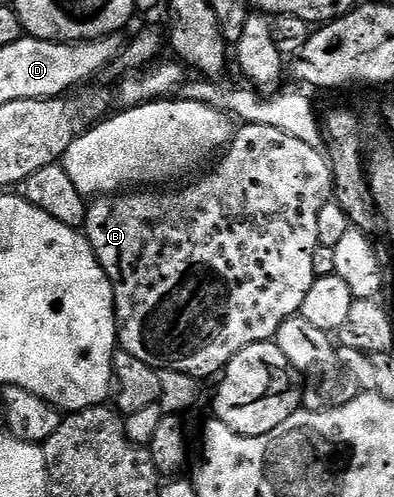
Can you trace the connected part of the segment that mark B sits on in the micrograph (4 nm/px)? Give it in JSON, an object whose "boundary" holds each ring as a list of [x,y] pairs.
{"boundary":[[[243,123],[238,130],[234,132],[233,138],[227,144],[225,150],[218,156],[219,164],[212,169],[208,175],[200,174],[196,183],[191,183],[188,187],[183,187],[180,191],[171,191],[175,189],[135,189],[130,193],[116,193],[114,195],[105,195],[96,198],[94,202],[88,206],[87,221],[85,224],[85,234],[87,236],[87,244],[93,249],[93,253],[97,257],[99,267],[105,269],[105,273],[109,277],[109,281],[113,285],[113,297],[115,298],[115,325],[117,328],[117,343],[120,348],[129,353],[133,353],[133,357],[137,357],[137,361],[145,361],[145,365],[154,367],[159,371],[176,371],[177,373],[189,373],[193,377],[197,377],[200,381],[207,381],[210,375],[218,376],[226,367],[233,357],[237,357],[237,353],[241,353],[241,349],[245,349],[254,343],[265,343],[276,338],[278,330],[281,329],[282,323],[287,319],[298,316],[303,309],[305,301],[305,293],[309,293],[309,289],[313,285],[313,281],[317,277],[313,269],[313,253],[317,253],[319,248],[319,238],[317,237],[317,213],[321,213],[321,209],[325,209],[325,205],[332,198],[333,184],[331,182],[331,164],[324,152],[318,147],[307,145],[304,141],[299,141],[295,137],[291,137],[289,133],[283,133],[280,129],[275,129],[270,125],[261,125],[253,123]]]}

